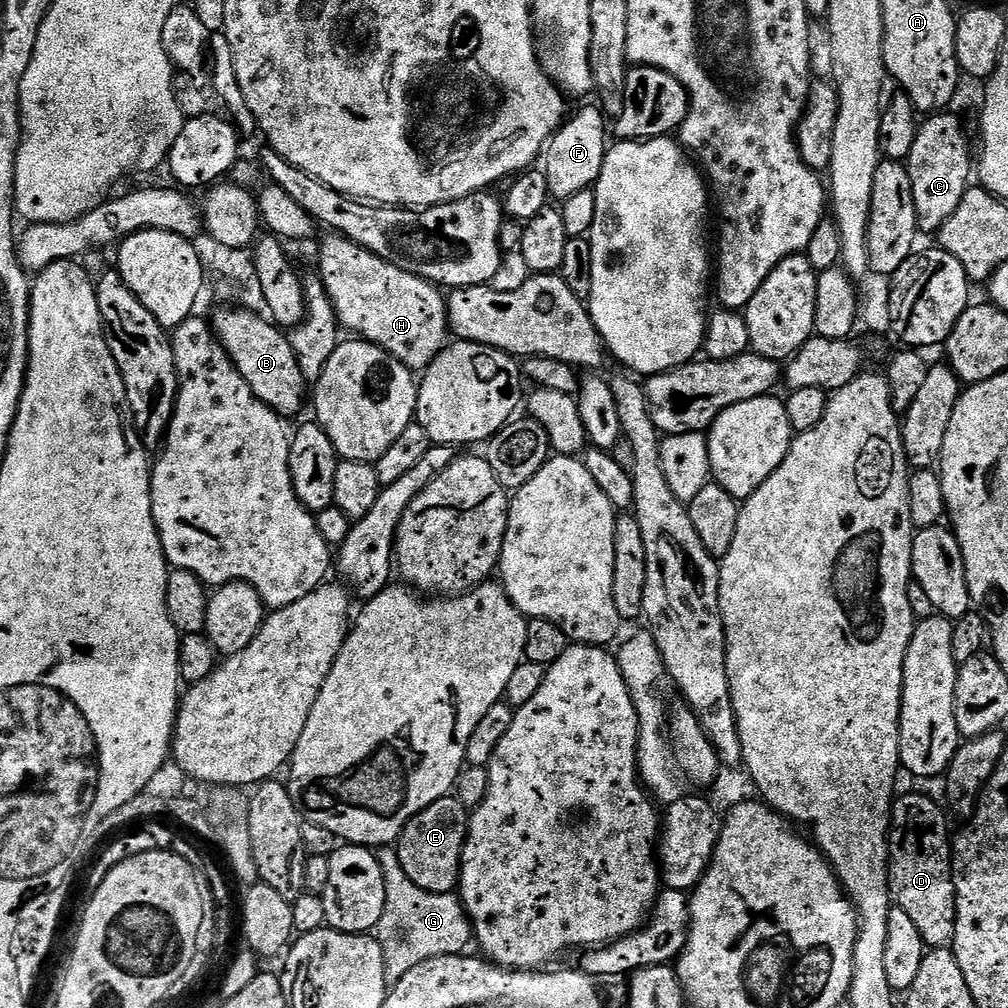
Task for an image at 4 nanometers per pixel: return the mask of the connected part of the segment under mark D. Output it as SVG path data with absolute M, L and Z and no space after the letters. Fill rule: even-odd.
M909 791L893 801L892 823L889 829L888 887L895 907L906 911L926 942L933 947L945 947L956 929L956 883L952 873L952 834L948 832L948 818L943 805L930 797Z

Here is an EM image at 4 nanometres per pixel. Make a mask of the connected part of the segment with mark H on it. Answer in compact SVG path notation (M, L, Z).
M328 234L320 244L318 275L336 311L339 327L353 337L367 340L369 344L377 344L393 358L402 361L406 367L413 370L428 368L430 362L434 362L436 355L449 343L448 301L445 293L437 285L378 258L354 241L341 235Z

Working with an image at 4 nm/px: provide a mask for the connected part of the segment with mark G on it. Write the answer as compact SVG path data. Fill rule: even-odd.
M381 847L378 855L384 875L384 891L380 920L374 932L384 945L384 965L389 981L400 980L402 974L406 974L406 970L414 970L418 962L439 956L461 955L467 949L464 947L473 943L474 933L459 895L451 892L427 892L422 890L422 886L410 882L410 874L402 870L402 862L395 847Z

